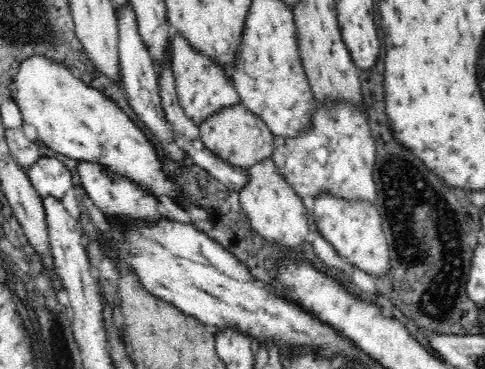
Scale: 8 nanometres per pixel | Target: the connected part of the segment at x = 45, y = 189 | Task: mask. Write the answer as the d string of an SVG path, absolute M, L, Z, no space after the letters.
M40 157L27 174L42 198L54 196L60 200L74 187L70 170L54 157Z

